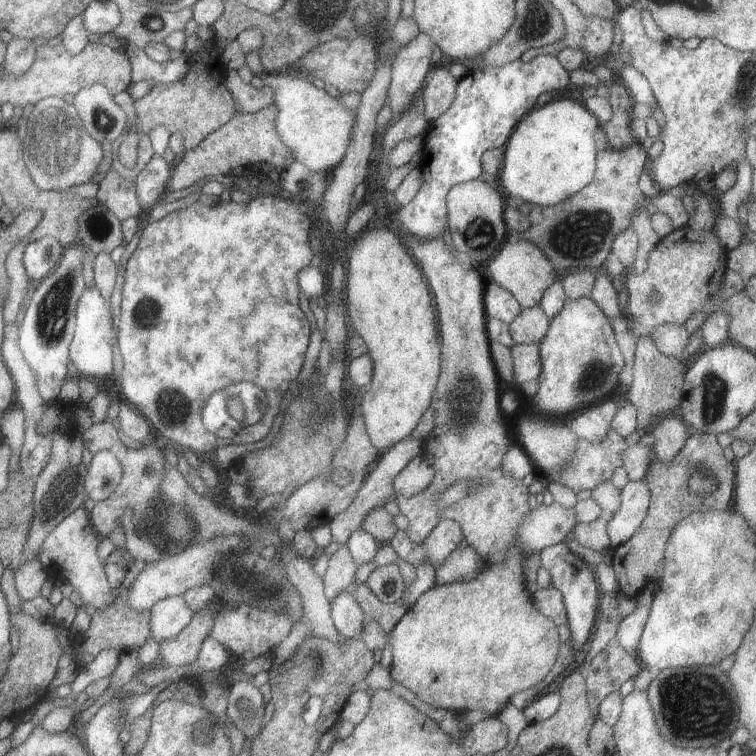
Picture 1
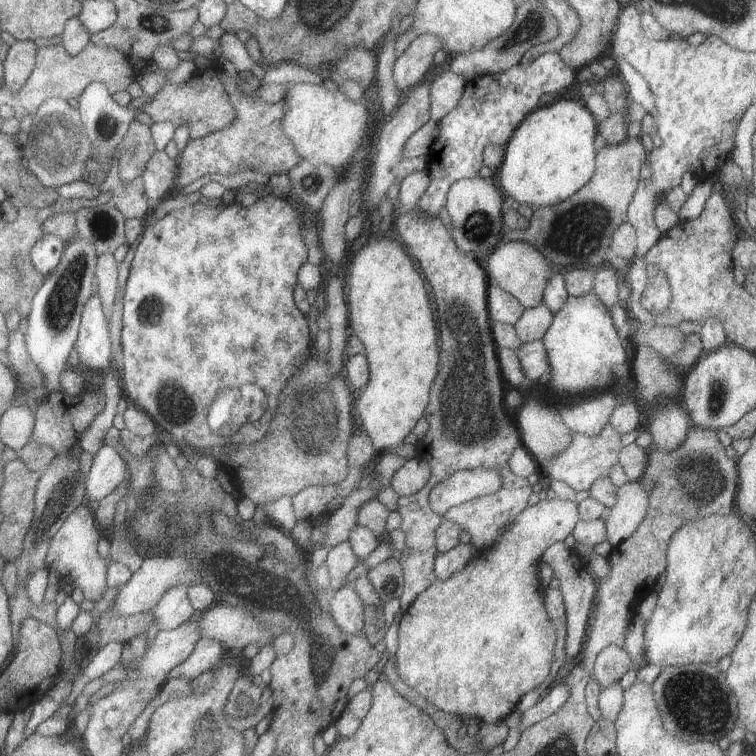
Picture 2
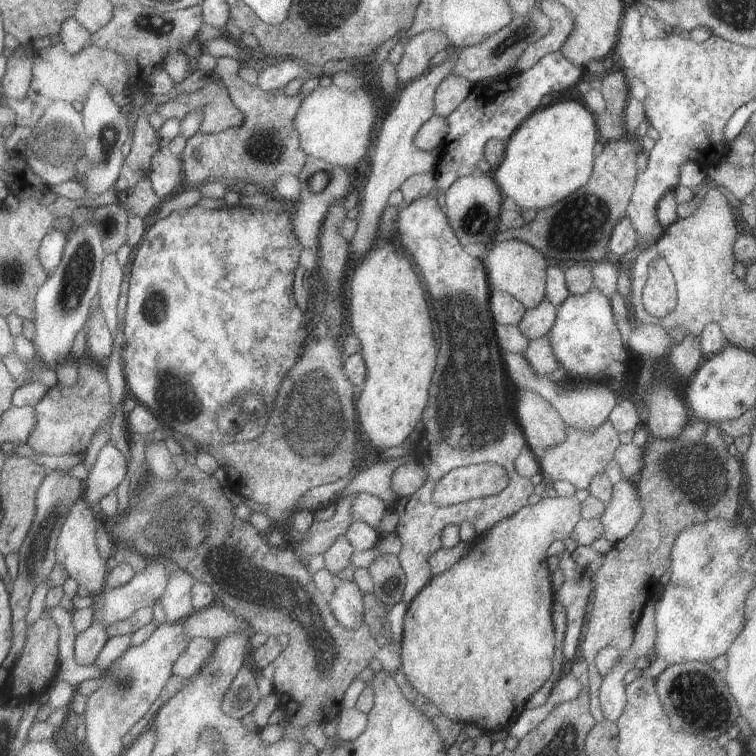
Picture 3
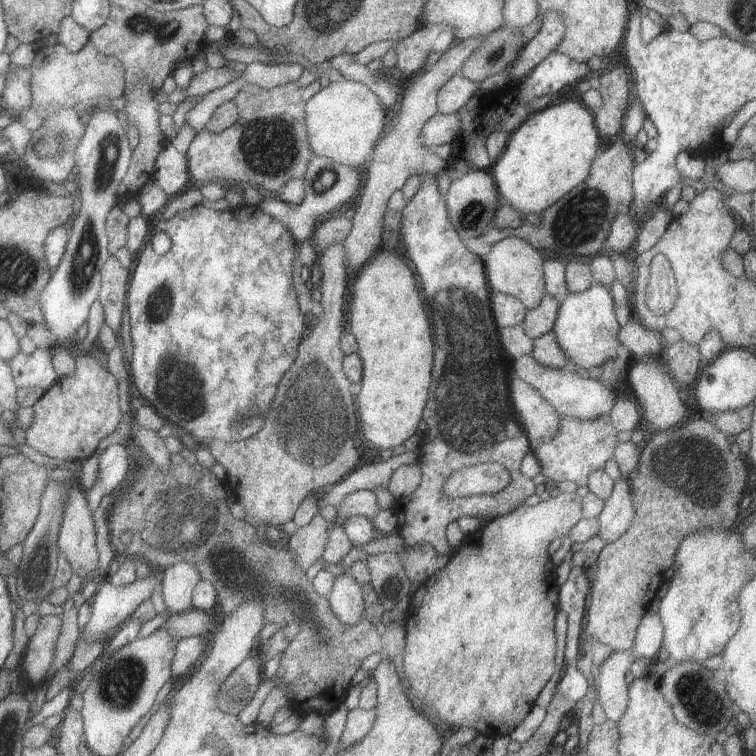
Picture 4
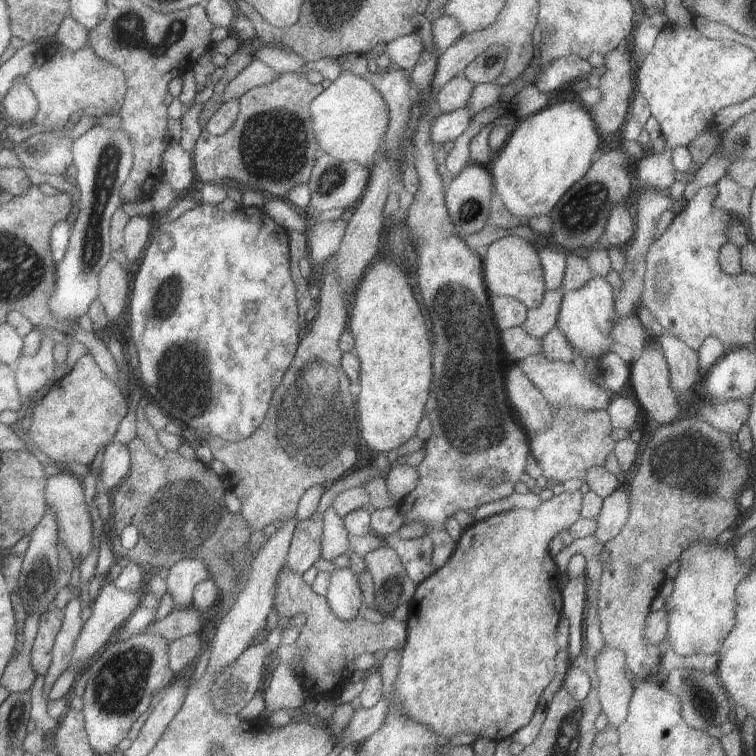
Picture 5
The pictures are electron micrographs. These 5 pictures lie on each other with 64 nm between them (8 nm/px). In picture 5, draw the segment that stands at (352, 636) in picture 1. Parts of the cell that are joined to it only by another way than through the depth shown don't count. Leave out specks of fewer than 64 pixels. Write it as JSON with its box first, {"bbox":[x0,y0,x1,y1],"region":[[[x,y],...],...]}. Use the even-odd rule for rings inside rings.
{"bbox":[325,566,363,620],"region":[[[349,566],[335,568],[329,574],[329,588],[325,598],[337,618],[353,620],[357,616],[359,606],[363,604],[363,592],[361,592],[357,574],[353,574]]]}

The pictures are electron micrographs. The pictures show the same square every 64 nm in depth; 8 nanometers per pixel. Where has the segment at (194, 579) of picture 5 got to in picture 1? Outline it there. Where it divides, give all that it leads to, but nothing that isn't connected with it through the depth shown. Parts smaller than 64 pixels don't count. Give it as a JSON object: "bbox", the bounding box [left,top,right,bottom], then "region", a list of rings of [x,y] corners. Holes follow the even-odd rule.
{"bbox":[151,594,193,642],"region":[[[183,594],[181,596],[169,596],[153,604],[151,612],[151,634],[155,642],[169,640],[177,636],[193,618],[193,610],[187,606]]]}

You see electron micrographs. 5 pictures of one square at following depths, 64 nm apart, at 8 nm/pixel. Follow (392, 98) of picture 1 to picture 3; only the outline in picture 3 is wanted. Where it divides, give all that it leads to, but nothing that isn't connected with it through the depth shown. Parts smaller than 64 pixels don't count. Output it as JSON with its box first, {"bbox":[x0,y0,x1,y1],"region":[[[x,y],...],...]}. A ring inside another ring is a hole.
{"bbox":[395,30,449,82],"region":[[[425,30],[417,36],[407,38],[401,64],[395,66],[397,80],[405,82],[405,80],[417,80],[419,76],[423,76],[427,72],[427,64],[431,56],[445,50],[447,44],[449,44],[449,38],[445,36],[445,32],[437,32],[437,30]]]}

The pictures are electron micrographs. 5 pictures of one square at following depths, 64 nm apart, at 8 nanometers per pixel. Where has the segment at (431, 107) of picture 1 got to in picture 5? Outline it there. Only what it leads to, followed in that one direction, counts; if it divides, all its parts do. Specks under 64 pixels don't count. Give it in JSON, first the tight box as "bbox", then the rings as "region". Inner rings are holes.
{"bbox":[435,74,475,114],"region":[[[457,74],[447,84],[443,84],[441,90],[437,92],[437,98],[435,98],[437,110],[441,114],[449,114],[453,110],[465,108],[469,104],[469,98],[473,94],[473,88],[475,86],[463,74]]]}

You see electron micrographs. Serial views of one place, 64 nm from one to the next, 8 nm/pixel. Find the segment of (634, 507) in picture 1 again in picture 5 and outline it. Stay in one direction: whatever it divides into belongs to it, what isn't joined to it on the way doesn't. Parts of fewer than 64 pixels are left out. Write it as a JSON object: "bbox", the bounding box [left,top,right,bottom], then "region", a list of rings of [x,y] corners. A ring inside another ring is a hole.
{"bbox":[593,488,629,544],"region":[[[617,488],[613,494],[609,494],[603,500],[601,512],[595,518],[597,530],[593,532],[593,536],[601,544],[611,542],[617,536],[617,532],[627,524],[627,518],[629,518],[629,494],[627,490]]]}

